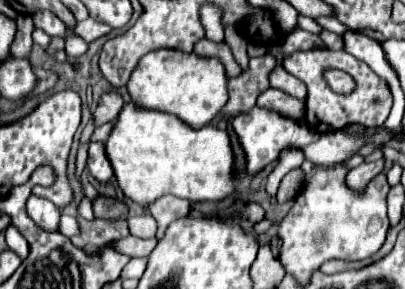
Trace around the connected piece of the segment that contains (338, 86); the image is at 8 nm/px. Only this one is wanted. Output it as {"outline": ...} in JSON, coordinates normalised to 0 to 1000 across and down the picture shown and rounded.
{"outline":[[[805,235],[805,242],[800,242],[800,277],[810,284],[810,298],[815,298],[830,325],[864,325],[864,318],[874,318],[874,304],[879,304],[874,270],[859,263],[859,256],[844,249],[844,242],[830,242],[830,235]]]}

